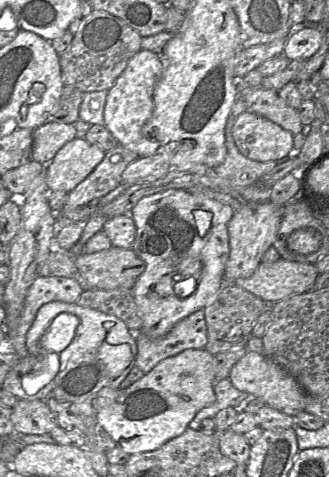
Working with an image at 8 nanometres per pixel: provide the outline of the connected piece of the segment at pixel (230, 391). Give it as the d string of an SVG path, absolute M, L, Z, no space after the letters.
M228 377L216 381L213 389L216 396L214 403L204 407L195 415L189 424L191 429L200 430L201 422L204 419L214 418L220 410L227 407L238 407L248 395L235 388Z

